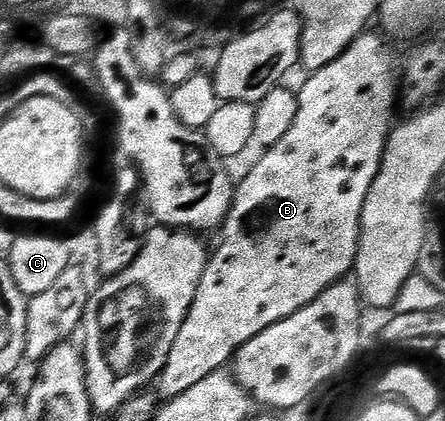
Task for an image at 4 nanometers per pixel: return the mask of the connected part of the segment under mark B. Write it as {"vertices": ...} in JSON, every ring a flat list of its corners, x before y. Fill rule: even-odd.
{"vertices":[[366,32,359,35,340,56,331,60,331,64,327,64,327,68,319,68,308,75,309,79,297,90,299,113,295,115,291,129,283,135,283,140,279,140,279,144,268,147,262,153,265,155,246,172,242,182,236,183,233,206,229,209,229,215,226,216,219,230,221,243,218,244,217,251,214,249,210,253,209,262,203,272,203,280,199,280,195,300,187,312,187,320,183,320,183,328,179,328,179,336,175,336,175,344,171,344,171,356,167,356,167,364,156,379,155,390,162,399,168,400,175,396,183,396,183,392,187,392,187,388,191,388,194,384,199,384,199,380,211,376,219,369,228,367,237,349,247,344,247,340,259,336,259,332,271,328,271,324,279,320,287,320,287,316,311,304,311,300,318,298,324,290,331,288,336,282,342,281,354,269,357,245,361,235,363,204,367,200,367,192,371,192,371,184,375,184,375,176,381,167,381,157,385,155,385,143,389,140,391,123,394,121,393,105,397,102,397,94,399,98,399,62,393,59,393,54,389,51,388,44,390,43,380,33,377,34]]}

